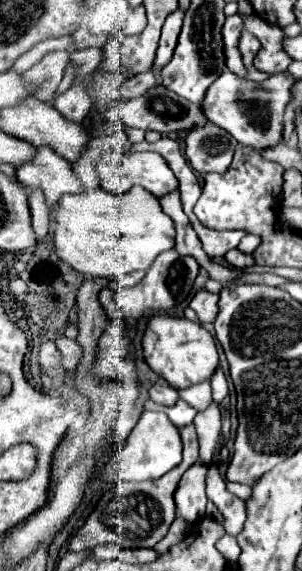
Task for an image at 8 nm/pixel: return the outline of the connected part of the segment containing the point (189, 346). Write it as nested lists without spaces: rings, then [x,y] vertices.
[[[175,316],[149,318],[147,330],[143,334],[143,356],[151,370],[175,390],[185,390],[193,384],[209,380],[219,366],[219,354],[211,334],[201,324]]]

